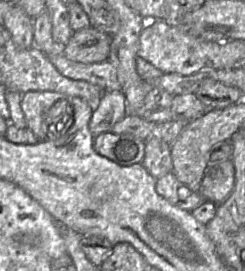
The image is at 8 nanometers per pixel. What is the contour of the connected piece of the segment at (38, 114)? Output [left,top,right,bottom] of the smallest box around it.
[21,91,73,141]

